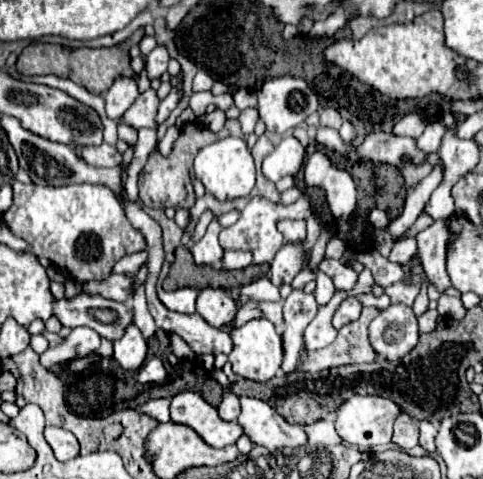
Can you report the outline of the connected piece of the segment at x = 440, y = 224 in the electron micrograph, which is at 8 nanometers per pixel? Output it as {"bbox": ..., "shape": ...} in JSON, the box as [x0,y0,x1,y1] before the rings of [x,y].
{"bbox":[415,217,451,291],"shape":[[[449,217],[439,219],[427,229],[419,231],[415,239],[419,245],[419,259],[425,267],[427,277],[439,291],[445,291],[451,285],[445,269],[445,253],[449,245]]]}

